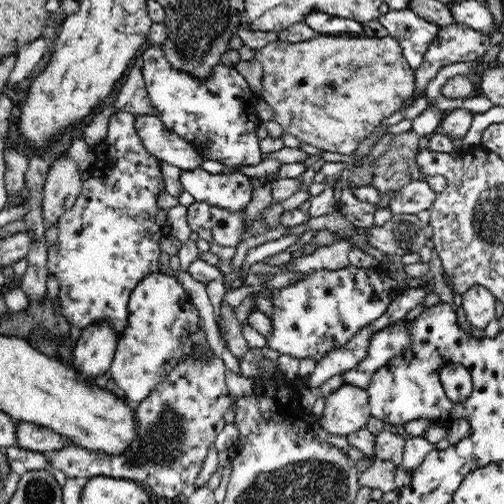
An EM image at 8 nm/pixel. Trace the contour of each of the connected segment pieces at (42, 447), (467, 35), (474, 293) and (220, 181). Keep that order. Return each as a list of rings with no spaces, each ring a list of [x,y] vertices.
[[[23,421],[16,424],[16,438],[18,446],[45,454],[71,444],[68,437],[48,427]]]
[[[464,24],[442,26],[424,54],[422,65],[416,69],[414,95],[424,96],[428,82],[446,66],[457,62],[470,62],[480,59],[489,49],[491,36],[477,32]]]
[[[476,285],[463,294],[461,306],[468,322],[476,328],[484,329],[493,319],[496,304],[494,297],[485,287]]]
[[[198,168],[183,170],[180,182],[196,201],[236,212],[244,211],[252,198],[251,178],[236,172],[212,174]]]

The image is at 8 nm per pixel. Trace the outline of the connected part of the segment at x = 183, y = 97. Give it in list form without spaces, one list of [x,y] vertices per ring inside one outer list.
[[[150,46],[141,56],[143,80],[156,115],[178,137],[203,148],[202,158],[226,166],[255,165],[264,159],[256,133],[259,117],[254,108],[257,97],[235,67],[223,63],[214,67],[210,78],[199,80],[171,68],[162,46]]]

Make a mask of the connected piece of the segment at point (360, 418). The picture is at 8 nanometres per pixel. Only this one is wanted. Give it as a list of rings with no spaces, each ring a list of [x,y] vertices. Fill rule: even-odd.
[[[343,384],[325,396],[325,407],[318,423],[329,433],[348,436],[364,427],[371,416],[367,389]]]

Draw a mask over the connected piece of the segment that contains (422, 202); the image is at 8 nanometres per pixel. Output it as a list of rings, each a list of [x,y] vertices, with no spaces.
[[[418,179],[393,193],[387,207],[394,215],[417,215],[422,210],[428,210],[436,197],[428,183]]]

